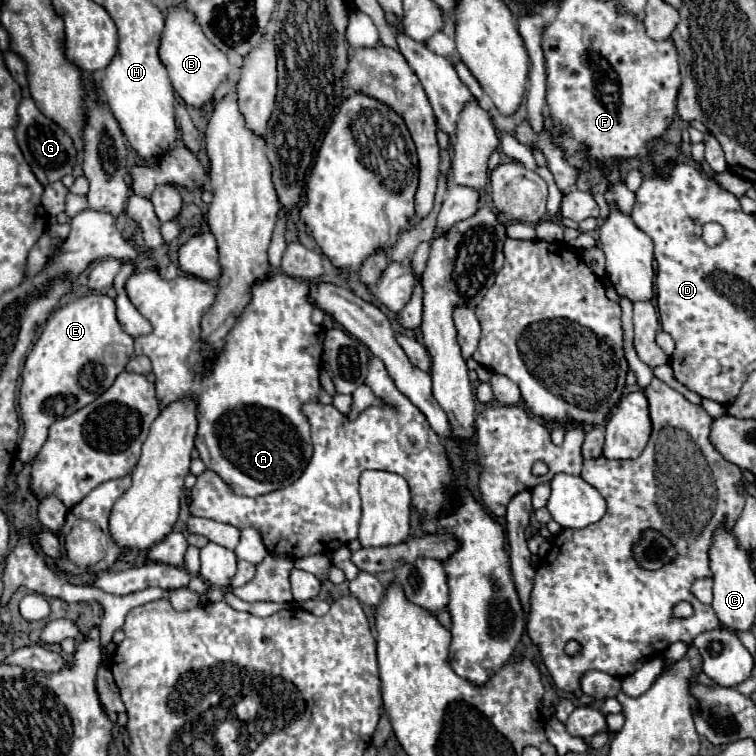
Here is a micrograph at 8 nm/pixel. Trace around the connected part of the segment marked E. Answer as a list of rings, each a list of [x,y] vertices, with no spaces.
[[[86,294],[52,312],[22,370],[18,404],[24,436],[18,446],[18,460],[24,466],[40,452],[50,424],[84,408],[112,386],[134,352],[132,344],[132,336],[128,336],[116,320],[114,300],[106,294]]]

